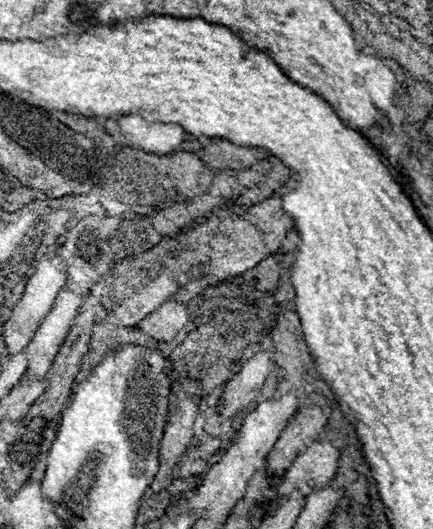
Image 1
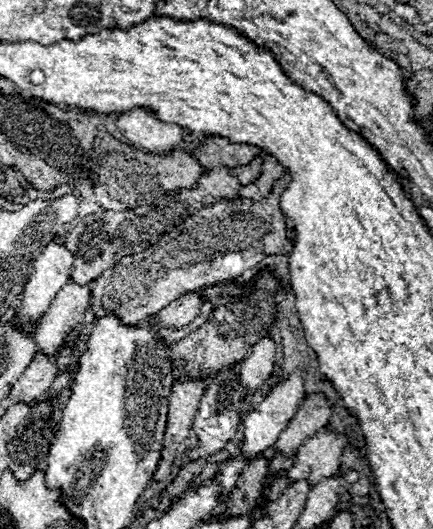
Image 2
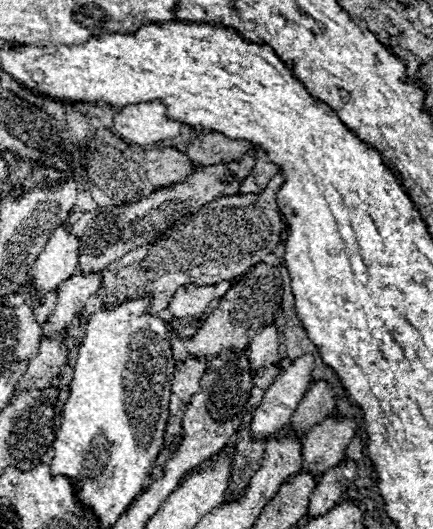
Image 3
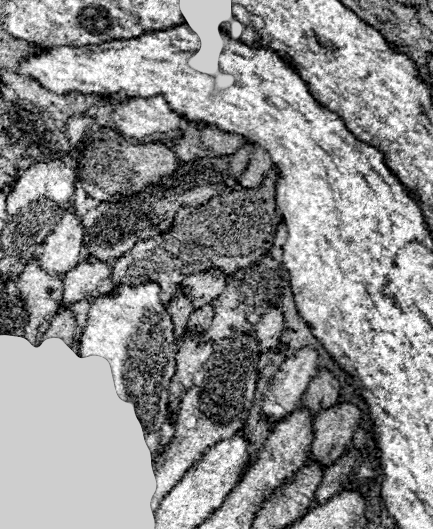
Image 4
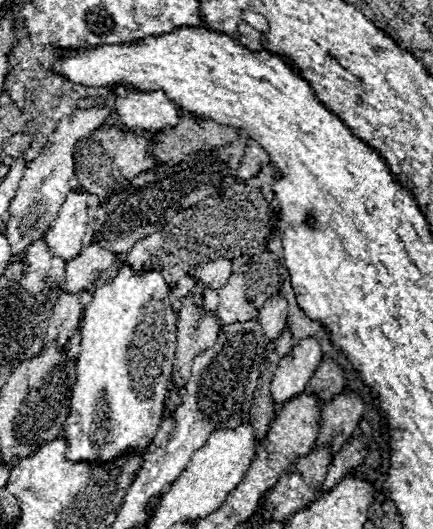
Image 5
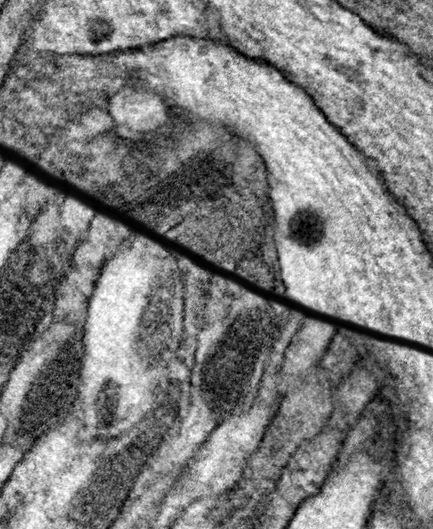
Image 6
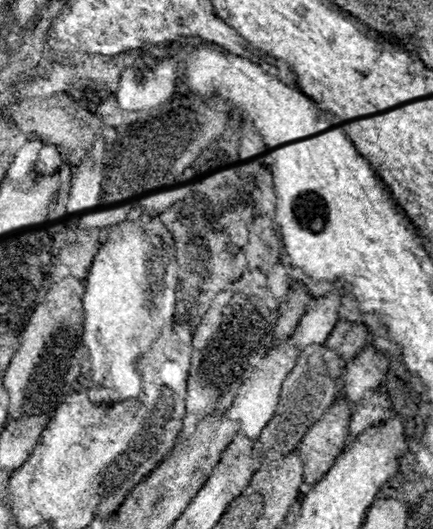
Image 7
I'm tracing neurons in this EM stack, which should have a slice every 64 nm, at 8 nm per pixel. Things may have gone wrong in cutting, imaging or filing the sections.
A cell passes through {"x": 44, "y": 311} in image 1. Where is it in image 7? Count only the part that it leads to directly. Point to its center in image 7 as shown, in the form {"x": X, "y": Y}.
{"x": 86, "y": 186}

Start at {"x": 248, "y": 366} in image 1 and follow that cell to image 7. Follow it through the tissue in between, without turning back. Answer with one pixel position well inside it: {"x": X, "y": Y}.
{"x": 280, "y": 281}

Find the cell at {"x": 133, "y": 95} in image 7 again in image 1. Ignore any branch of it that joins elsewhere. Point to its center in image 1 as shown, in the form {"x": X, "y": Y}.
{"x": 160, "y": 139}

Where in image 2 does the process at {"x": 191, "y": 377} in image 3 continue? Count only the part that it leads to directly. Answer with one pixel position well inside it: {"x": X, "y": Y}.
{"x": 186, "y": 396}

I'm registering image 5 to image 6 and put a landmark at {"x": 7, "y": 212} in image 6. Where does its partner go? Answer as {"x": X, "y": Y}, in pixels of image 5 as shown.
{"x": 0, "y": 228}

